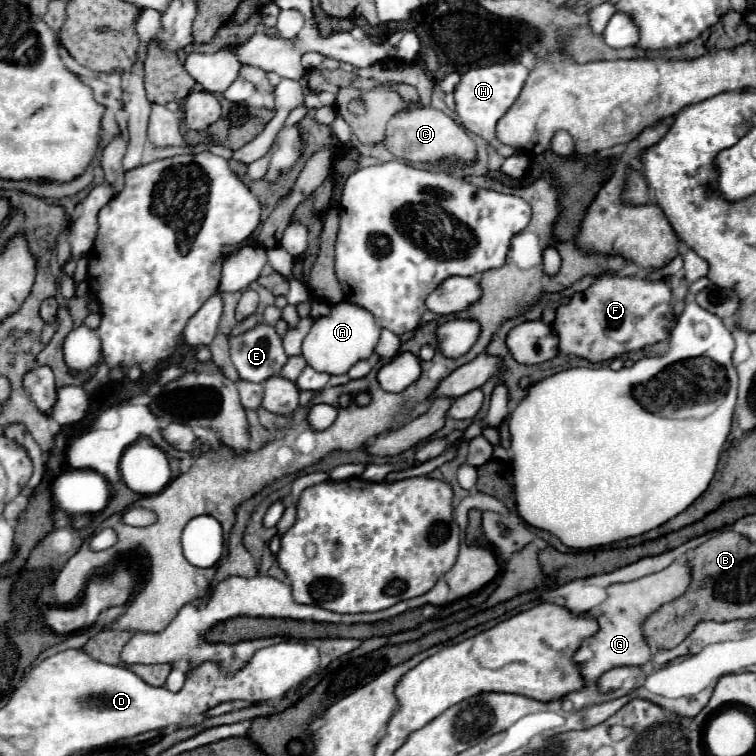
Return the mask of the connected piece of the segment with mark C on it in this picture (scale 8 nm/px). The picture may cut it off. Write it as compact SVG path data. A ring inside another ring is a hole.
M431 106L427 108L407 108L401 114L397 114L389 126L387 126L387 138L385 146L389 152L393 152L397 158L405 158L407 162L429 162L437 164L441 160L455 160L461 166L469 166L477 160L477 146L471 140L471 136L447 114L441 110L435 110Z

